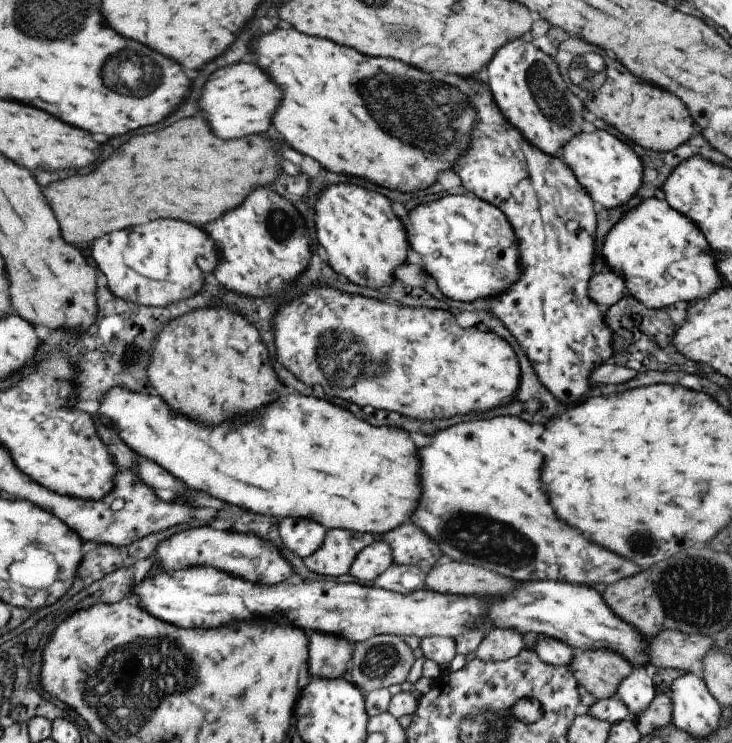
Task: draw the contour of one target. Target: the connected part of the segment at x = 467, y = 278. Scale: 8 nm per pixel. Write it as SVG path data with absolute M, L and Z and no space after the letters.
M473 194L447 195L433 202L415 206L407 212L405 236L409 244L410 254L419 254L423 272L433 278L437 290L451 300L488 299L505 292L519 278L519 248L517 238L507 222L506 216L492 204L475 197Z

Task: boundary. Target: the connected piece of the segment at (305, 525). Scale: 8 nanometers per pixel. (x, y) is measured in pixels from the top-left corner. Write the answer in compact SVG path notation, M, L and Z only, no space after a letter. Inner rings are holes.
M284 517L277 525L279 544L301 558L313 554L327 529L311 518Z

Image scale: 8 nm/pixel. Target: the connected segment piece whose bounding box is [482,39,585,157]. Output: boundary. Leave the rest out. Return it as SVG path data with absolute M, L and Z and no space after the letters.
M522 39L503 44L482 74L493 102L505 120L543 154L557 156L565 142L581 134L585 106L563 82L554 60L533 44Z

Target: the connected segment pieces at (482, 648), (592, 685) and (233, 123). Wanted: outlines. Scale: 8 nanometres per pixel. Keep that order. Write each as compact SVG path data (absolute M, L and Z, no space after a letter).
M493 629L479 642L475 656L483 662L504 661L523 649L523 638L514 630Z
M611 650L573 651L568 667L577 681L591 696L611 698L623 678L631 674L629 662Z
M235 63L215 70L205 80L197 106L205 114L213 136L227 140L271 131L271 116L279 102L281 90L263 70L257 70L255 64Z

